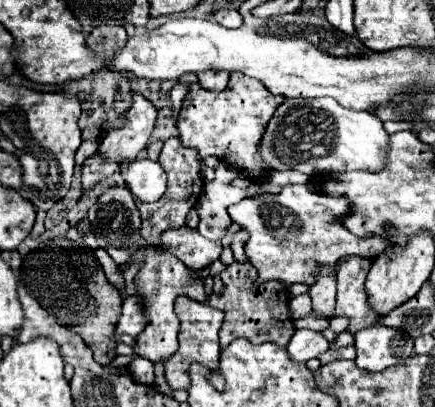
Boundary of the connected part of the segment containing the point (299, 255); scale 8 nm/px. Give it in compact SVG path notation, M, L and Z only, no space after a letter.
M305 184L283 186L279 194L243 198L239 204L227 208L231 220L249 232L245 252L259 272L259 282L281 280L285 284L303 282L307 286L315 282L313 268L317 264L335 266L337 260L349 254L375 258L389 246L389 242L383 238L359 238L347 232L343 224L339 224L339 218L345 216L347 210L347 198L331 198L327 194L311 192Z

